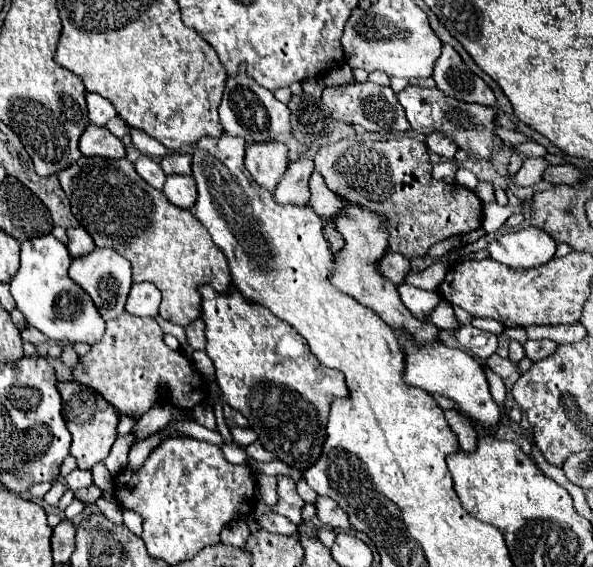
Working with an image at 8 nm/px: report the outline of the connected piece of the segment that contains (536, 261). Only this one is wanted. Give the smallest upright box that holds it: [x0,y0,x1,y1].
[489,227,555,267]

